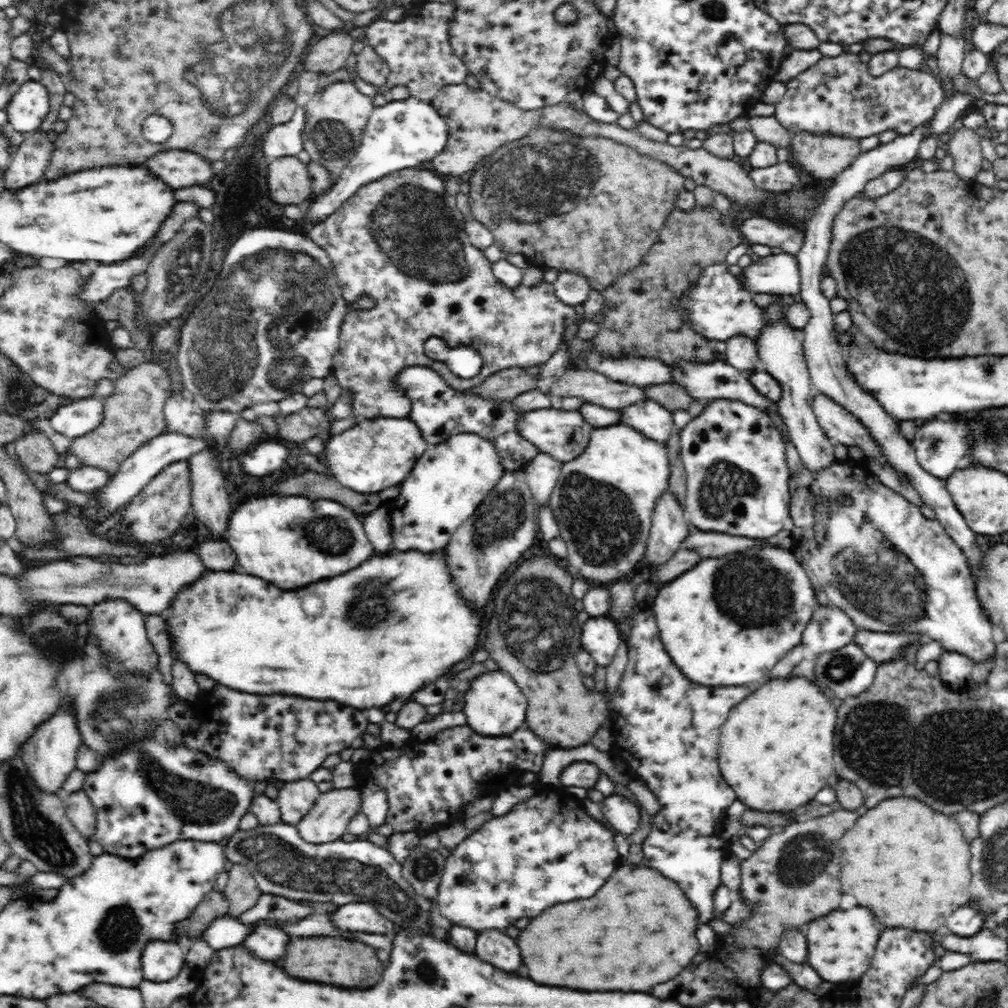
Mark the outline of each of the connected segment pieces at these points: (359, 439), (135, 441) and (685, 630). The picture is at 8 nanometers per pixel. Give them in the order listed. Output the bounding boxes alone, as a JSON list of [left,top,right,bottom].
[[324,418,427,494],[69,363,171,473],[654,548,818,686]]

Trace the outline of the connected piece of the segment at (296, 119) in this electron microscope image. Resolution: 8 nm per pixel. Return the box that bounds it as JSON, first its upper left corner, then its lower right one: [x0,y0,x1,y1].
[263,105,306,160]

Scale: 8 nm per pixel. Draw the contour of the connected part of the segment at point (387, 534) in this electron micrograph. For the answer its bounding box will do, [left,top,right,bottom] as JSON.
[362,504,396,554]

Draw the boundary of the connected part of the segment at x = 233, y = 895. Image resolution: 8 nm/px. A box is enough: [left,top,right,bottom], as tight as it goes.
[223,863,262,917]

